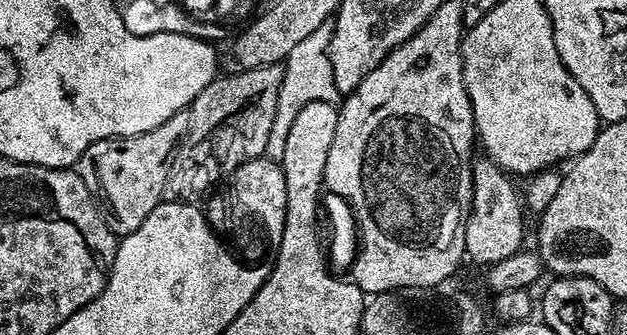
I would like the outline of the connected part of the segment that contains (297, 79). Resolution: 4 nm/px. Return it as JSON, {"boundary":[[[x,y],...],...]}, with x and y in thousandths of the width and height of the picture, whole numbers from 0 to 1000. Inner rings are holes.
{"boundary":[[[525,57],[509,72],[496,107],[488,107],[475,137],[464,143],[451,188],[451,251],[445,251],[445,299],[439,310],[439,358],[432,358],[432,406],[426,406],[423,460],[445,478],[451,466],[451,442],[458,442],[458,394],[464,394],[464,367],[470,346],[490,310],[498,304],[542,307],[547,272],[534,263],[534,224],[528,218],[528,179],[525,176],[525,134],[531,104],[531,63]]]}

